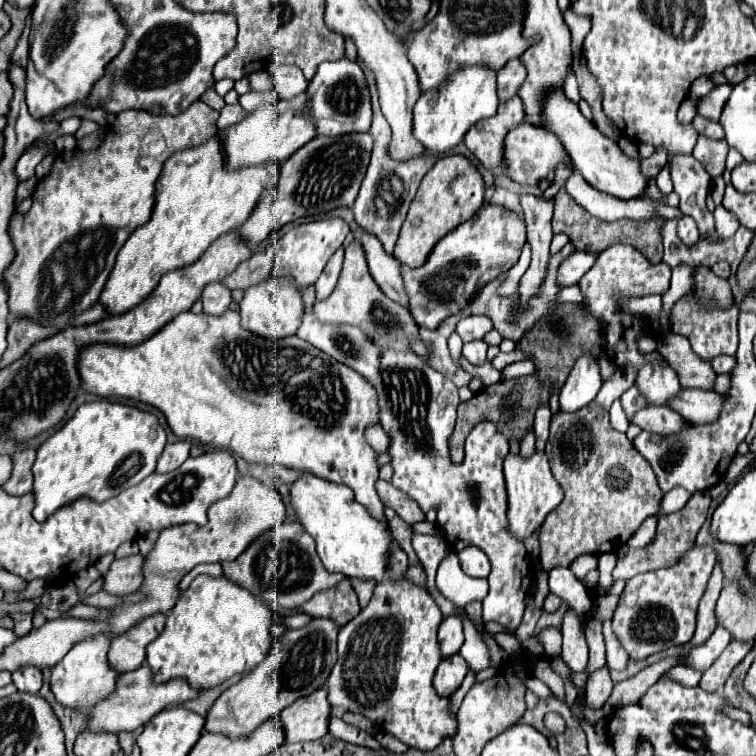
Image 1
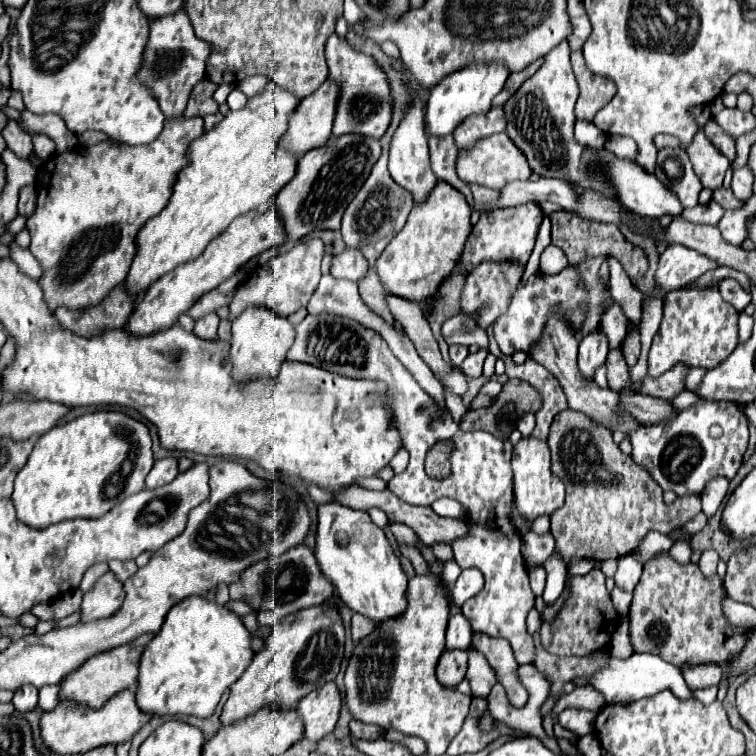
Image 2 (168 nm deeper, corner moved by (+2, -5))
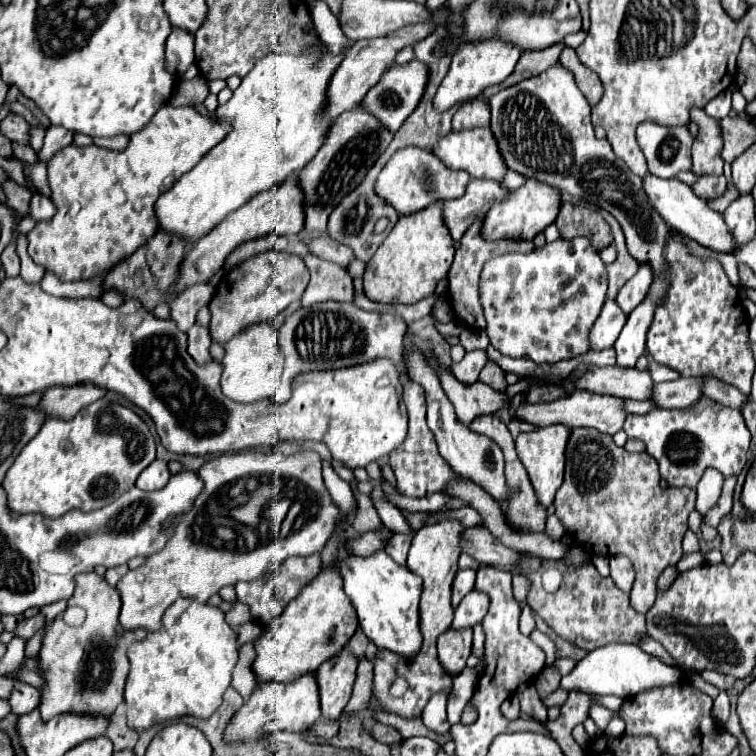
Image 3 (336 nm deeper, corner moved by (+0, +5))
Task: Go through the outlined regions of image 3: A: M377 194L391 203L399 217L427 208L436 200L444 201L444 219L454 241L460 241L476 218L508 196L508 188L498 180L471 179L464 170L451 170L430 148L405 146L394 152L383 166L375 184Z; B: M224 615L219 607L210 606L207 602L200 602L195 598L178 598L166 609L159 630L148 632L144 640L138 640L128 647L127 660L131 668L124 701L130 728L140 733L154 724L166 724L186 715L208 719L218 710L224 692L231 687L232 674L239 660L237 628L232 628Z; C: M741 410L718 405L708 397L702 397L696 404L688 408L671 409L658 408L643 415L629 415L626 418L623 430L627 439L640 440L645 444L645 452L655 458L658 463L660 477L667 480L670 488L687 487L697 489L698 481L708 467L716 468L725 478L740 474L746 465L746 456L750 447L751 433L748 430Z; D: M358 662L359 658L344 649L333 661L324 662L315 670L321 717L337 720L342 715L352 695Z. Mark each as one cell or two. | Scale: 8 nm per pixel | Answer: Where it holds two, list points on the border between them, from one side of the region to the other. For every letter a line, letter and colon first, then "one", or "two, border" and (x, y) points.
A: two, border (471, 179), (461, 195), (445, 201)
B: one
C: one
D: one

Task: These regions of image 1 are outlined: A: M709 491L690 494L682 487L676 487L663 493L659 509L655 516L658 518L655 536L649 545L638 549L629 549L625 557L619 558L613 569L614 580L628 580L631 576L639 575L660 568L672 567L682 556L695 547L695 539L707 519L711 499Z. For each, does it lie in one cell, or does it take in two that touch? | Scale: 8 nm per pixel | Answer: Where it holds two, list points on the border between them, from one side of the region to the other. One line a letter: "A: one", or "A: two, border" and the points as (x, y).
A: two, border (691, 494), (681, 508), (674, 512), (664, 513), (658, 518)

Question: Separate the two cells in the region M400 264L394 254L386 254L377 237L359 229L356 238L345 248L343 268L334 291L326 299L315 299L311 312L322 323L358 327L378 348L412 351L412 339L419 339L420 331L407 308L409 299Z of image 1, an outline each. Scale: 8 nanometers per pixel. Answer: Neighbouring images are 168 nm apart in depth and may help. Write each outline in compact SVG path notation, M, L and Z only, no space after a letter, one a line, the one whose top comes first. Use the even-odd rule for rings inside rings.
M359 229L356 238L363 247L369 273L378 283L381 291L387 295L387 298L400 303L404 308L409 307L409 299L401 277L401 263L395 255L386 254L382 242L367 230Z
M354 238L352 243L345 248L343 268L334 291L326 299L315 299L311 312L322 323L345 324L358 327L368 336L373 345L377 345L378 348L392 348L393 351L412 351L412 339L419 339L420 337L419 326L412 318L408 308L404 308L400 303L387 298L387 295L381 291L378 283L370 275L365 253L358 238Z

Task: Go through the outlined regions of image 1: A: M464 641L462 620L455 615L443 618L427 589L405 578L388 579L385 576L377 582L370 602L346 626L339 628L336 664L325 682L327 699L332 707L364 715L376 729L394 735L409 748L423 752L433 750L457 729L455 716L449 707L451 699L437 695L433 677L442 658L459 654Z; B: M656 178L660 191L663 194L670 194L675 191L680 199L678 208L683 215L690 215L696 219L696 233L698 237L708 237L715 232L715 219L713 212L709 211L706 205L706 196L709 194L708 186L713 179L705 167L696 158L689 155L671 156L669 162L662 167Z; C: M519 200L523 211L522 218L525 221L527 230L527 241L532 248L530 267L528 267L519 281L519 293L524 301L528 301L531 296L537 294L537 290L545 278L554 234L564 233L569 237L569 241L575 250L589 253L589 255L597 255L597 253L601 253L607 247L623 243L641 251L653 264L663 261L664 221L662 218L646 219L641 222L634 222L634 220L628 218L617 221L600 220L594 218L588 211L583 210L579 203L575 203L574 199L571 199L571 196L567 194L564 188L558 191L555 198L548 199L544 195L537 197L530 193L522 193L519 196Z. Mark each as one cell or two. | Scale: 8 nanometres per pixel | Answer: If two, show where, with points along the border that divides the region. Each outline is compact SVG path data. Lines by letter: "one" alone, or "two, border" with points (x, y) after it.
A: two, border (443, 618), (436, 630), (438, 648), (442, 657)
B: two, border (669, 162), (669, 175), (673, 190)
C: two, border (555, 198), (550, 223), (554, 233)

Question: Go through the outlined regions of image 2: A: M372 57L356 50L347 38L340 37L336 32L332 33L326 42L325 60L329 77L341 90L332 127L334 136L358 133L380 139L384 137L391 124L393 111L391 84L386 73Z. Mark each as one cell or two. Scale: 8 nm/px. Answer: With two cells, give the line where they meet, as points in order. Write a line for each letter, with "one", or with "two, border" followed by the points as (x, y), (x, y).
A: one

